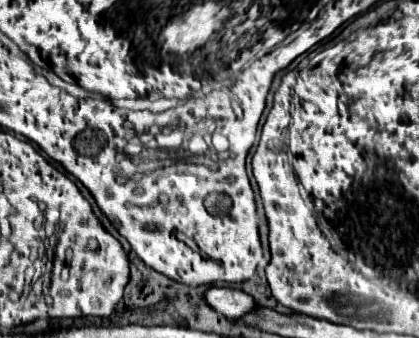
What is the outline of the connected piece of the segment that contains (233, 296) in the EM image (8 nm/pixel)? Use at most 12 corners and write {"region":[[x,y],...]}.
{"region":[[210,288],[204,300],[228,320],[256,308],[232,288]]}

